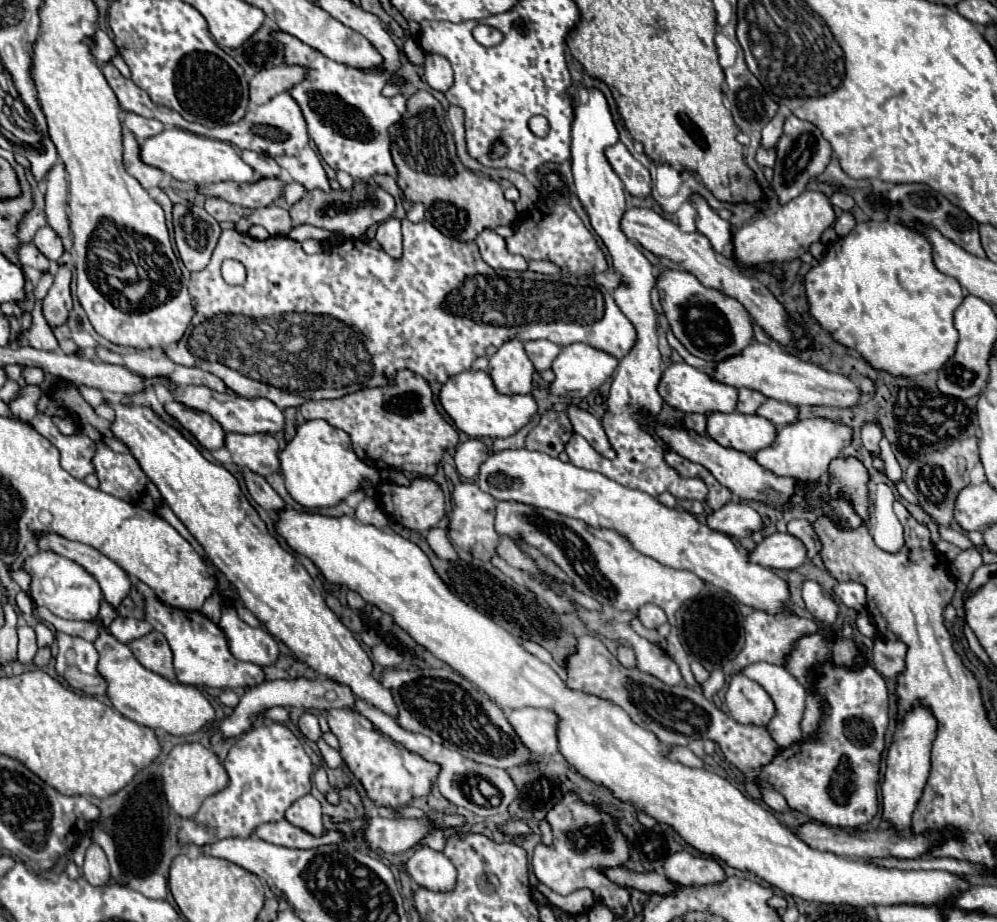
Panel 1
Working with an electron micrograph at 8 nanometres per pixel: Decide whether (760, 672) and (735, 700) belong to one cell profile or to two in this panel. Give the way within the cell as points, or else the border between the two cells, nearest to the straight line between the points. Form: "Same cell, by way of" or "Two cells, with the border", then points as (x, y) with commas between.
Two cells, with the border (740, 673), (748, 677), (748, 679), (759, 683), (774, 700), (776, 712), (768, 728)

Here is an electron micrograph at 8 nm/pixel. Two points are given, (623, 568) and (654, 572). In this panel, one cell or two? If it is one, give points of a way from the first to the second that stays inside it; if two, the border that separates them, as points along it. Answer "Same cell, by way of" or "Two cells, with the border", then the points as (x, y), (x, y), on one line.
Same cell, by way of (638, 569)

